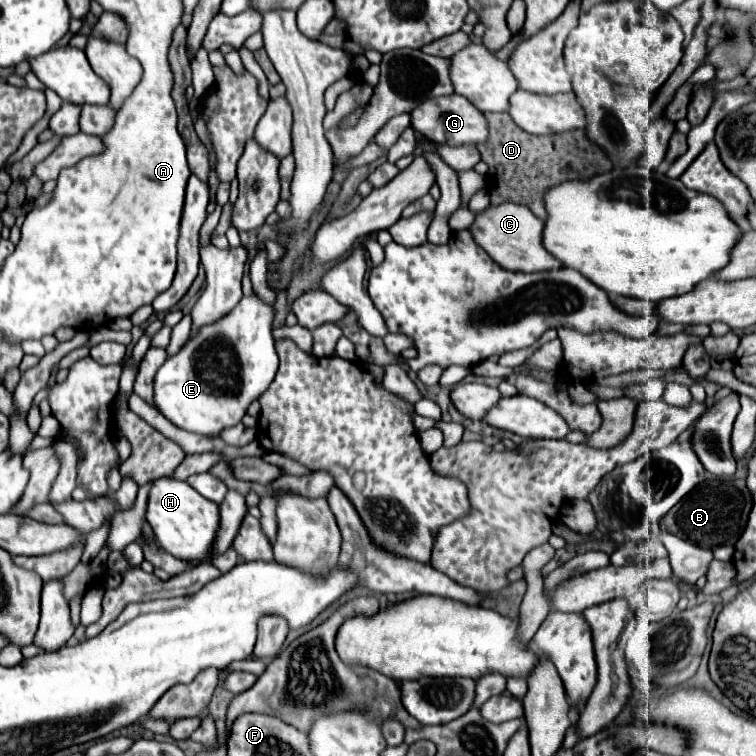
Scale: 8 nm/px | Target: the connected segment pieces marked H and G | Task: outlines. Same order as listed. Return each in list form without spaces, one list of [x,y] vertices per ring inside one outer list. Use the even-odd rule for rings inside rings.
[[[174,478],[154,480],[148,494],[146,522],[152,526],[158,542],[172,556],[182,560],[204,560],[210,554],[218,530],[218,506],[200,496],[190,484]]]
[[[456,94],[442,96],[436,100],[424,100],[422,104],[418,104],[410,112],[410,126],[430,140],[436,140],[442,144],[452,144],[452,146],[478,144],[478,142],[484,142],[488,136],[484,114],[474,104],[464,100],[464,96],[456,96]]]

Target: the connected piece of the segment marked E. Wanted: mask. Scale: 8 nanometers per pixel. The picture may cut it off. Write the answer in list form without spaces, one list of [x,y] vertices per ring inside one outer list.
[[[244,296],[230,316],[204,326],[196,338],[188,340],[184,348],[176,356],[168,358],[156,374],[154,400],[158,410],[178,428],[200,436],[220,436],[224,428],[236,426],[244,418],[248,406],[268,390],[268,384],[272,384],[278,370],[278,356],[272,338],[272,310],[274,308],[258,296]]]

